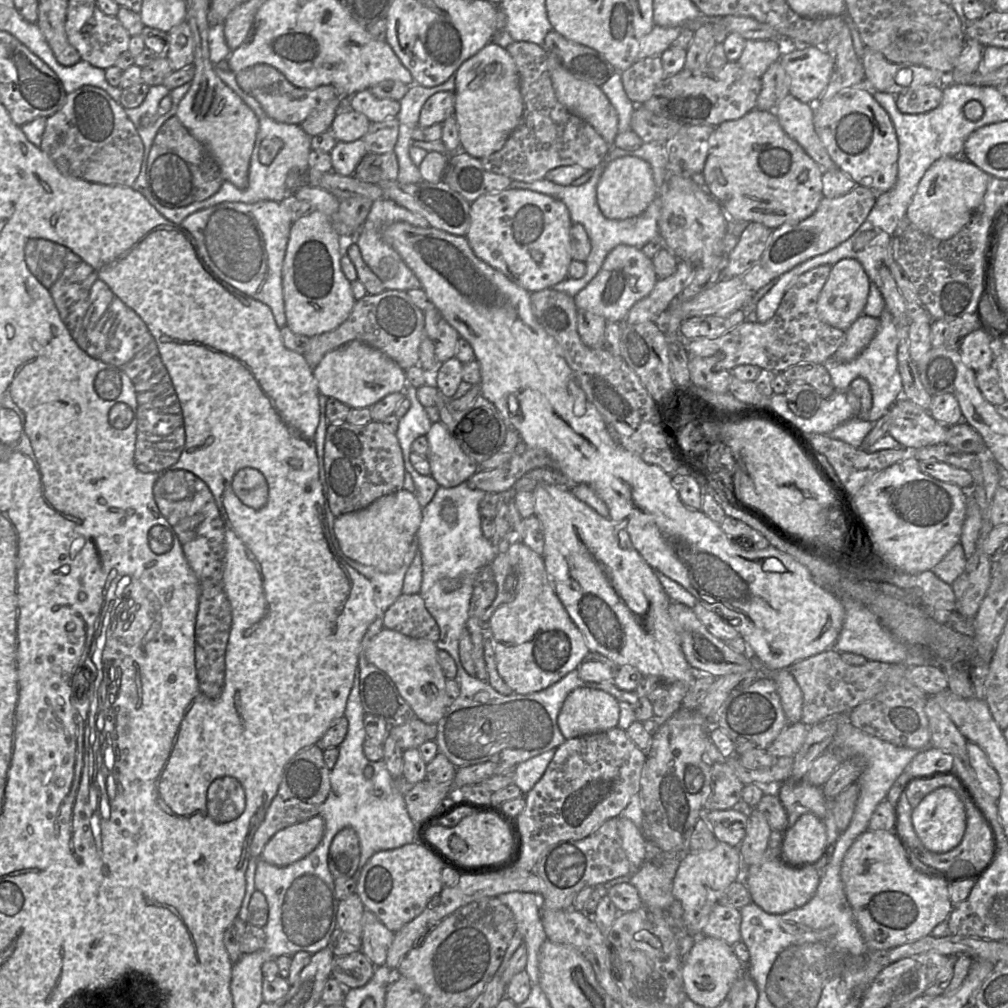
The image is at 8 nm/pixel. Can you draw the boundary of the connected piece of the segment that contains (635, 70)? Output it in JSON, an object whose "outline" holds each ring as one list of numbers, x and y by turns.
{"outline":[[660,56,637,60,621,72,624,90,635,105,642,105,648,101,665,78]]}

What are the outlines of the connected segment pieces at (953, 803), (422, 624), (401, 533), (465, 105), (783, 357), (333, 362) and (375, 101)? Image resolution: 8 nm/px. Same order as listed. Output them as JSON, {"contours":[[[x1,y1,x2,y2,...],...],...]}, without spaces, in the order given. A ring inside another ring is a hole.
{"contours":[[[939,787,926,795,912,811,912,825,925,848,936,853,954,849,962,840,966,829,963,802,951,787]],[[402,593,382,613,382,619,385,628,399,631,409,637,426,638,436,642,440,636,439,627,419,593]],[[402,488,376,499,364,509,338,516,333,532,341,551,350,559,373,566,382,573,393,573,403,564,422,522,422,507,414,493]],[[489,42,462,63,454,74,455,112,460,147,482,159,498,152,521,122,524,104,516,64,505,48]],[[822,265,800,275,784,294,774,316,766,323,743,322,714,339,689,339,686,342,689,355,713,359,717,369,727,371,750,364,781,373,802,362,823,364,843,343,845,334,845,331,821,321,817,314,817,300,830,270,831,266]],[[359,340,327,352,313,369,313,375,321,394,336,398,350,408,369,408,386,395,406,388,405,370,382,351]],[[369,89,359,91,346,102,345,108,364,114,372,123,394,118,400,111,400,102,393,99,380,99]]]}

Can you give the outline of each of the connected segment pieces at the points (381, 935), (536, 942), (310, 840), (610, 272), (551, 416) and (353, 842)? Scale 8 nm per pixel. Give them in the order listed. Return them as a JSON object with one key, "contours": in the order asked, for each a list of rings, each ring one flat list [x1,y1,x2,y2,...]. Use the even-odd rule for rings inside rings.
{"contours":[[[365,909,362,925,361,951,376,966,386,963,395,932,389,930,371,911]],[[513,891,497,896,513,913,516,930,527,948,527,972,531,984,539,983,539,954,547,940,541,922,541,899,531,892]],[[320,815,288,826,272,836,260,859,278,866,288,866,310,854,321,842,325,822]],[[624,244,618,245,608,254,595,278,574,296,575,304,578,309,590,311,603,317,608,322,622,322,630,309,652,291,657,280,652,259,647,258,642,250]],[[395,222,384,229,383,238,417,276,421,282,421,288,425,291,432,304,438,308,442,316,458,331,460,336,471,344,475,352,476,360,479,362,481,368,482,380,480,384,480,394,497,407,506,424,511,424,511,427,519,433,522,441,530,447,542,449,549,454,554,469,577,485,587,484,596,492,607,505,609,518,615,522,625,523,625,529,629,534,633,547,652,569,663,573,680,584,692,594,703,607,715,612,726,623,733,626,747,643,749,653,755,655,762,662,767,672,777,672,782,669,788,669,798,661,833,649,833,645,840,634,845,617,844,607,840,600,835,595,819,586,813,580,809,570,794,557,779,551,771,545,763,550,754,551,748,551,740,547,722,531,719,524,712,521,701,510,690,509,682,503,677,489,672,483,672,477,669,474,665,473,659,466,646,463,639,455,626,450,619,442,616,442,610,435,600,412,588,401,586,393,580,386,575,373,568,365,561,347,535,317,531,305,531,293,529,291,518,286,502,272,480,260,472,251,466,237,456,236,433,227,421,228,407,222]],[[352,827,341,829,329,848,328,867,333,878,351,878,360,862,360,841]]]}

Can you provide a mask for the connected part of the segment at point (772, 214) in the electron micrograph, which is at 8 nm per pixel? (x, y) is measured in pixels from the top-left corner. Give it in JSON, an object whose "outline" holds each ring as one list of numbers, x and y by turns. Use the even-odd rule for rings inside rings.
{"outline":[[754,109,739,119,723,122,714,128,699,181,719,202,730,220,758,222,774,230,783,224,797,224,816,211,823,198,822,174,822,169,784,132,774,111]]}

